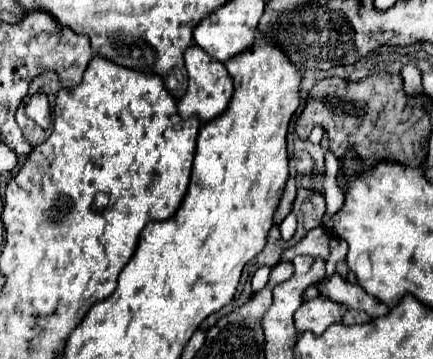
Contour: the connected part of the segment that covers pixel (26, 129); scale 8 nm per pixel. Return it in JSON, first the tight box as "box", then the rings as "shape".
{"box":[17,110,49,146],"shape":[[[17,110],[17,124],[19,124],[25,140],[27,140],[31,146],[39,146],[39,144],[43,144],[43,142],[49,138],[49,134],[45,134],[43,128],[39,128],[35,122],[31,122],[31,120],[29,120],[23,112],[19,112],[19,110]]]}

